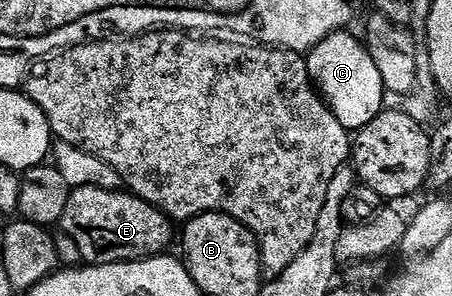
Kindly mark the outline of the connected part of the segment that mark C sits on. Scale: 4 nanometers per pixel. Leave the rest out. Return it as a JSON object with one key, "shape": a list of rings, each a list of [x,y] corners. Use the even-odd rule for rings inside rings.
{"shape":[[[341,31],[331,33],[322,43],[315,45],[307,54],[308,75],[313,85],[316,86],[321,97],[328,103],[328,108],[342,123],[342,127],[349,131],[358,131],[366,127],[366,123],[373,121],[379,113],[385,108],[386,90],[382,83],[382,74],[378,72],[378,66],[375,65],[374,59],[370,59],[370,51],[363,40],[360,41],[352,31]]]}

